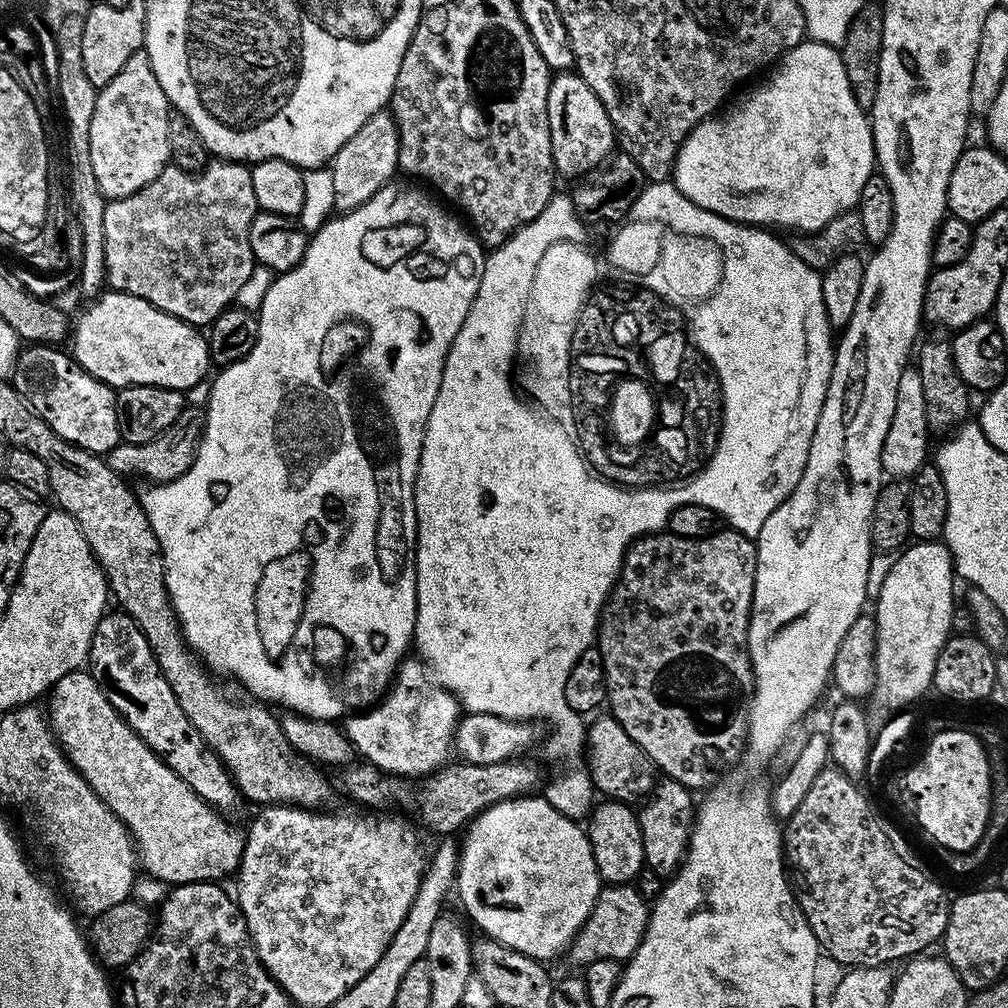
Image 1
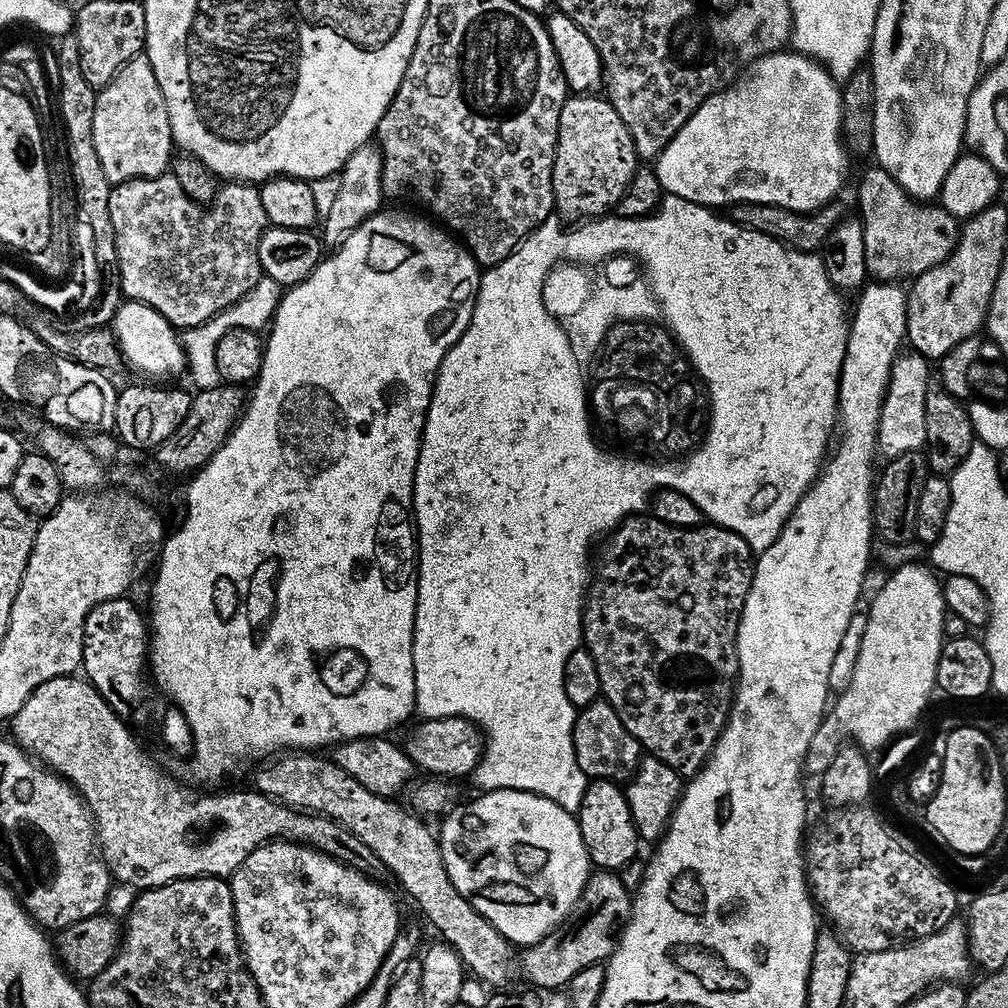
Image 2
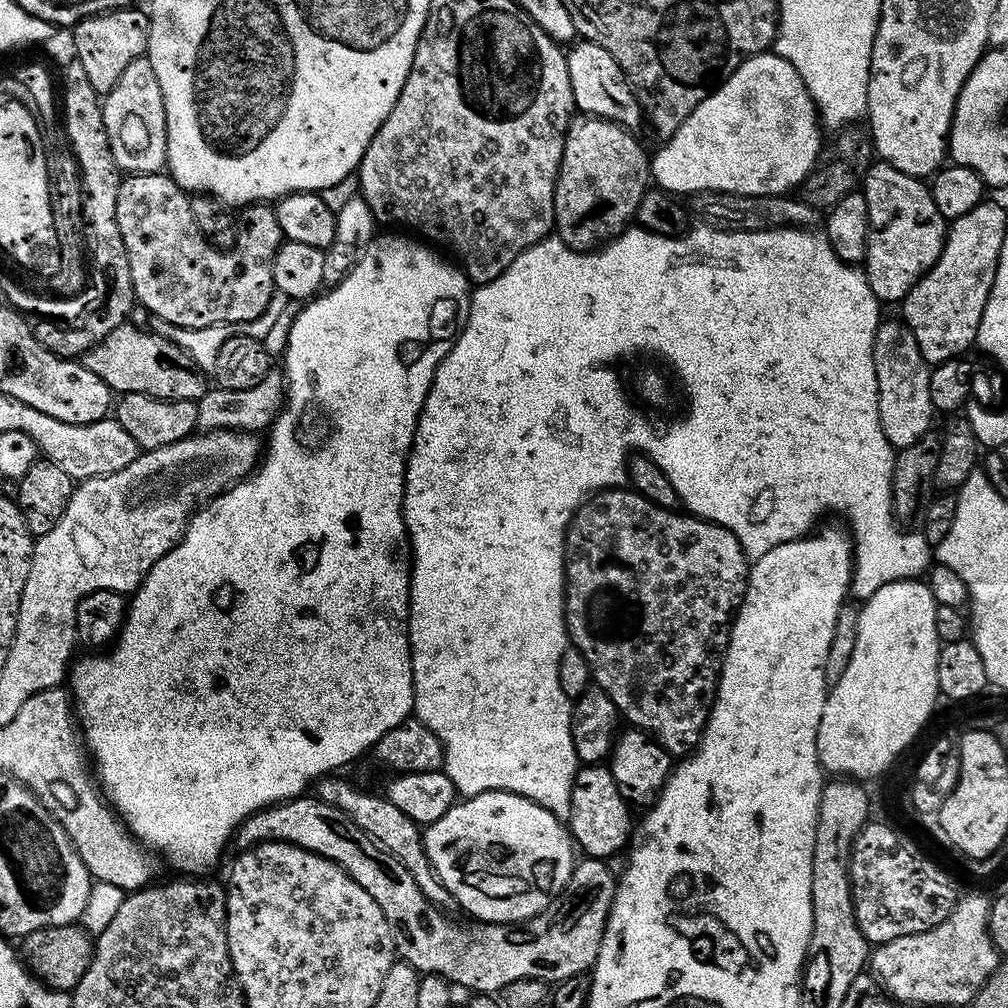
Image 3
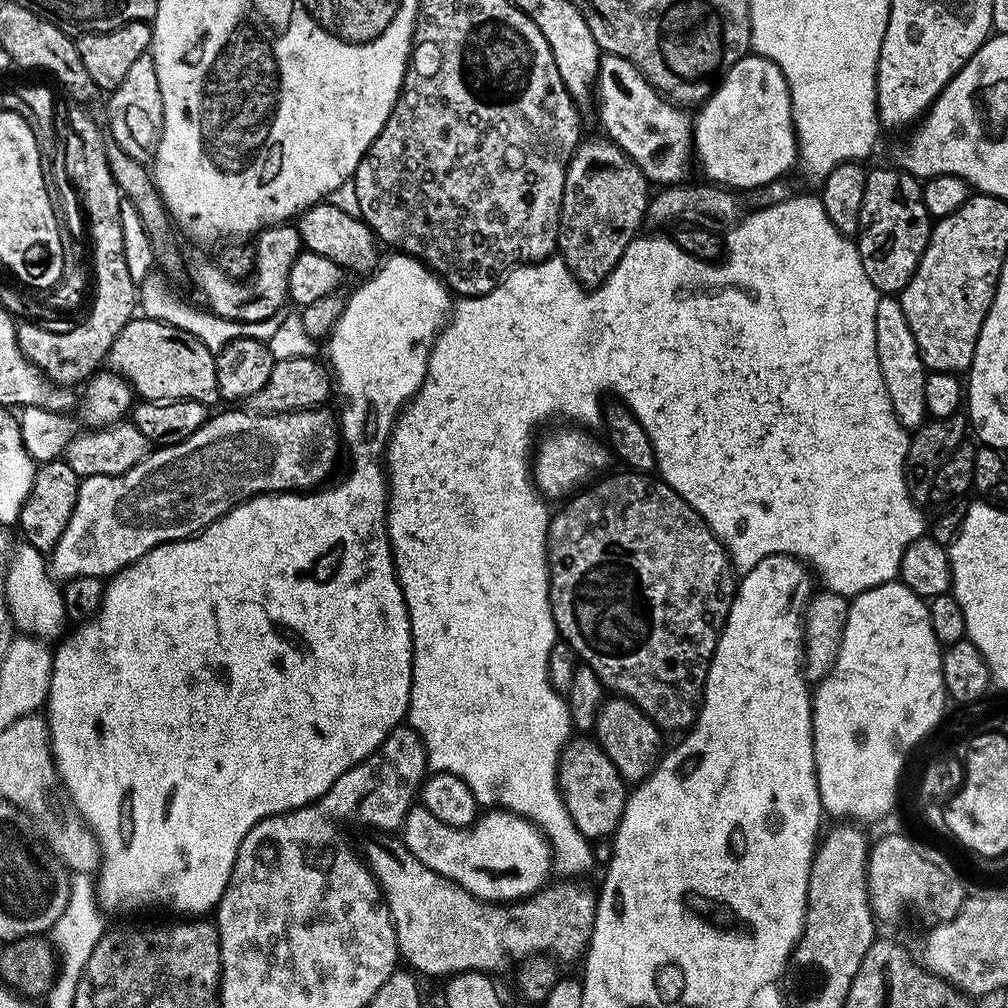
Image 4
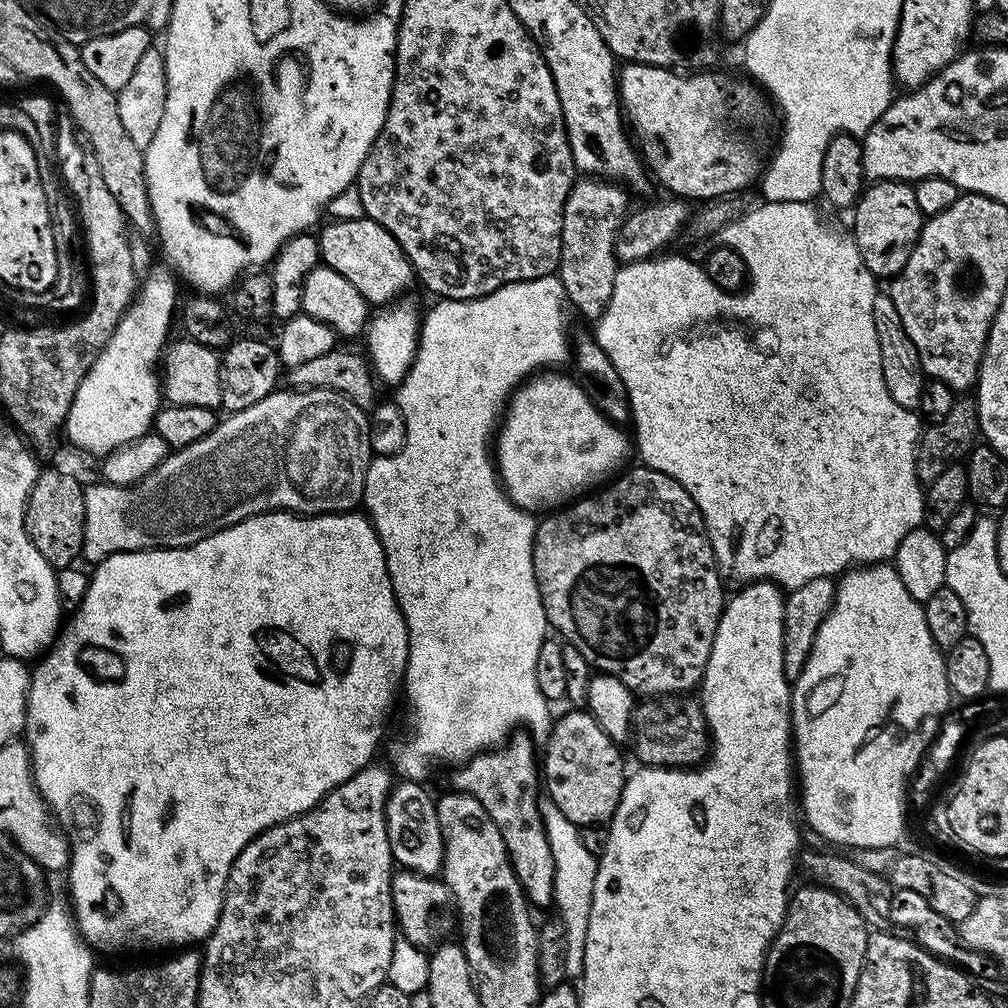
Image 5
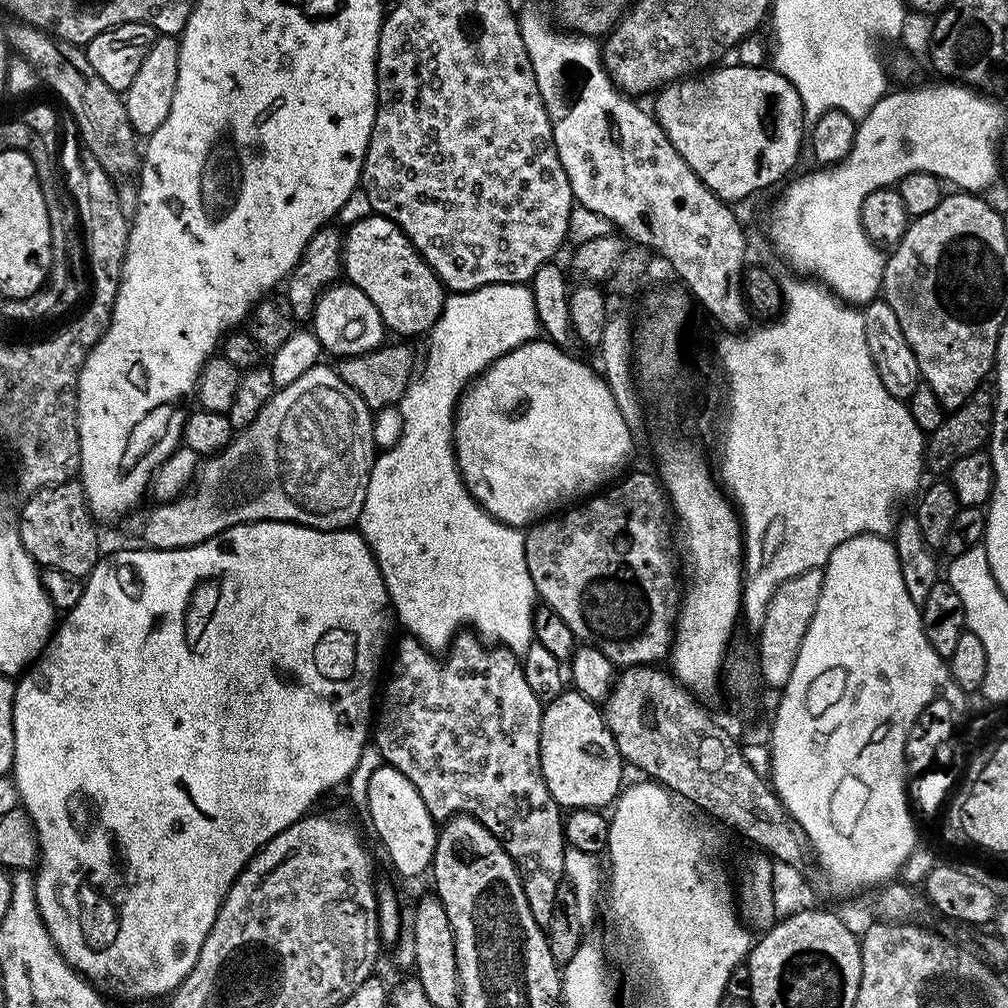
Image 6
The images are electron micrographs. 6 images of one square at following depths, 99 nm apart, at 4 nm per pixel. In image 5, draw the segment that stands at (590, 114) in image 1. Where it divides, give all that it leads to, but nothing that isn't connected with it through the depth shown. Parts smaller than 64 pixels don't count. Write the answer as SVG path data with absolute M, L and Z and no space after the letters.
M580 178L573 183L566 198L562 214L558 275L567 303L571 307L573 304L577 314L585 316L589 322L599 320L606 306L610 306L618 267L616 231L630 211L628 196L623 190L619 183L604 178Z

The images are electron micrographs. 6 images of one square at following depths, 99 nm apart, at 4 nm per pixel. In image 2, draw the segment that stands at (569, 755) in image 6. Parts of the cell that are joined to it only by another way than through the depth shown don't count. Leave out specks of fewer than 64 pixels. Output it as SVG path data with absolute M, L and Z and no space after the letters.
M594 780L582 794L580 811L575 813L582 830L582 842L586 842L589 861L600 870L624 870L642 847L636 832L634 818L630 818L630 806L624 797L624 789L614 780Z

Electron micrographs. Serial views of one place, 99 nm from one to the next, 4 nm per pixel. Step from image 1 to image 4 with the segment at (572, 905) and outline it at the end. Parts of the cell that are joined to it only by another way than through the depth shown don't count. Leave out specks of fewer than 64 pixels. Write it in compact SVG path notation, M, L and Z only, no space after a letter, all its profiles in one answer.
M423 806L409 807L402 825L405 846L430 870L455 880L470 894L489 902L515 902L533 896L549 883L552 847L536 825L507 810L488 810L467 828L443 824Z

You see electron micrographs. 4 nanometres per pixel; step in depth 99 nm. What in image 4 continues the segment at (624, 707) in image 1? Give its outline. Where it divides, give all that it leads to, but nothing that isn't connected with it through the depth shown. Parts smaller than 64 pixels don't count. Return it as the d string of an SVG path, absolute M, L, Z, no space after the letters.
M620 470L617 476L607 476L575 493L565 503L569 504L548 521L548 597L552 617L559 639L570 645L576 651L577 657L588 664L594 674L598 674L609 693L634 702L634 706L643 710L656 723L657 728L669 728L672 732L683 733L691 729L700 713L700 703L704 701L706 674L710 670L710 662L714 658L716 643L720 640L720 632L724 629L732 600L738 591L738 576L732 567L727 548L712 533L712 527L670 485L664 483L663 479L627 470Z

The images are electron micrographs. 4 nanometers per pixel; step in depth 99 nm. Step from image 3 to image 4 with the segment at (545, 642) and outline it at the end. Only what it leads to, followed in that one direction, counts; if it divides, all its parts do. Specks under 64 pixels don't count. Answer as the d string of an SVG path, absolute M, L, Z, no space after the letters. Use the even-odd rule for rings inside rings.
M797 194L788 201L778 202L777 205L770 206L769 208L763 208L760 211L749 211L741 219L740 223L736 227L728 229L723 237L722 248L724 253L719 262L699 260L697 256L686 254L686 250L682 250L676 245L675 239L668 238L668 240L663 240L660 236L644 235L637 235L636 239L630 242L630 246L626 246L626 254L622 254L618 266L614 266L614 270L605 278L603 284L591 290L585 288L583 284L579 284L574 278L572 271L566 266L566 262L561 260L559 255L553 254L546 260L539 260L537 264L522 264L511 269L501 279L500 283L496 287L491 288L485 296L466 296L457 299L450 313L448 323L444 325L443 332L440 333L440 337L437 338L432 347L432 353L428 359L426 378L411 401L405 404L404 411L397 416L396 422L392 426L392 437L388 439L386 449L388 541L392 547L392 561L396 564L396 577L400 583L400 589L408 607L408 617L412 623L412 689L410 690L410 702L408 703L407 723L424 743L428 767L432 772L445 772L446 774L454 774L458 778L462 778L462 782L466 782L466 786L470 786L477 805L499 806L501 809L515 812L517 815L524 817L525 820L529 820L531 824L536 825L543 832L544 837L548 839L548 844L552 847L553 869L557 873L560 871L564 875L561 877L564 878L576 878L572 876L580 876L583 872L590 871L591 868L594 868L594 861L592 859L593 845L588 837L582 834L582 830L578 830L578 826L574 826L574 818L570 818L570 810L566 810L564 799L560 793L560 778L558 775L560 771L560 754L570 739L573 727L572 719L568 713L567 699L560 696L550 686L550 678L546 670L546 662L550 662L550 650L558 642L558 633L556 623L552 617L550 598L548 597L549 501L541 496L532 479L534 445L538 440L536 431L543 424L548 424L551 420L564 419L560 421L571 422L573 425L583 426L588 430L595 429L595 424L597 427L602 420L602 403L600 404L600 399L603 398L604 392L617 392L621 396L617 397L622 401L624 407L632 412L632 416L638 418L638 422L642 422L644 427L650 426L654 454L659 458L658 472L664 483L670 485L712 527L712 533L727 548L733 569L740 574L749 572L751 568L758 566L758 562L762 562L768 556L795 556L797 560L810 566L811 571L818 577L819 583L821 580L824 583L821 585L827 591L837 592L851 598L862 594L866 590L870 590L874 586L893 583L900 575L900 563L902 562L902 554L906 554L906 546L910 546L910 542L921 539L926 532L926 520L924 524L924 516L920 513L923 512L921 505L916 504L907 492L906 478L904 477L904 463L907 458L910 432L909 429L903 428L900 425L894 410L890 406L890 394L886 394L886 382L882 382L882 366L878 366L878 350L876 349L876 339L874 338L874 310L878 310L881 293L876 291L874 282L870 282L870 278L866 278L866 270L862 266L862 258L860 257L857 241L843 236L834 226L834 222L830 222L830 218L826 218L826 210L822 206L819 195L804 196L804 194ZM676 456L693 456L696 460L702 459L703 456L713 456L714 459L720 460L724 456L724 464L676 464Z

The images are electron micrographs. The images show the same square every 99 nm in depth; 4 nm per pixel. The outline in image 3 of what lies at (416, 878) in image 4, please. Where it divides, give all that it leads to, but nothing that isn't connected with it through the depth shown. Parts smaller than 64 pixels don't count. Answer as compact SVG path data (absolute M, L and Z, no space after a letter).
M305 794L296 797L295 800L283 800L281 804L271 804L269 808L264 808L261 812L255 812L255 814L248 817L248 819L237 828L234 844L237 844L237 849L247 850L256 847L257 844L267 844L270 840L279 840L281 844L294 844L299 848L304 848L308 852L315 853L316 856L324 856L327 860L334 861L347 876L354 878L354 882L358 882L358 886L362 886L362 890L366 890L366 894L370 894L370 898L374 898L374 902L378 902L378 906L383 910L388 923L392 925L392 934L396 937L396 955L399 959L404 960L410 966L414 966L417 972L421 974L443 976L449 984L462 983L463 986L469 988L472 994L499 993L500 989L506 987L510 982L518 982L518 978L534 978L535 980L543 980L545 982L559 982L566 978L570 978L579 972L587 973L592 965L596 963L596 959L598 958L598 950L602 946L602 938L604 937L604 931L606 930L610 906L614 902L614 894L616 893L616 885L618 883L617 873L615 871L612 873L611 870L604 865L607 863L605 863L603 859L580 858L572 865L572 876L568 880L567 891L555 897L546 910L542 910L537 916L532 916L529 920L523 921L522 926L514 924L472 922L469 923L469 928L463 928L458 921L451 920L451 918L444 913L447 911L445 911L441 905L434 904L432 901L428 900L426 894L424 894L418 886L418 882L414 880L414 874L406 868L403 862L401 862L393 852L388 851L383 844L377 844L373 836L363 832L345 812L338 810L338 806L330 806L326 801L317 798L315 795Z

